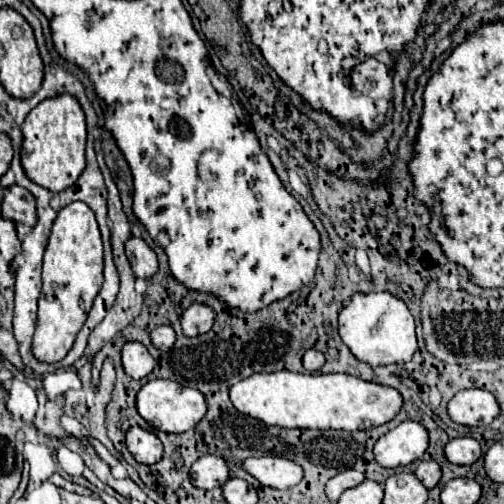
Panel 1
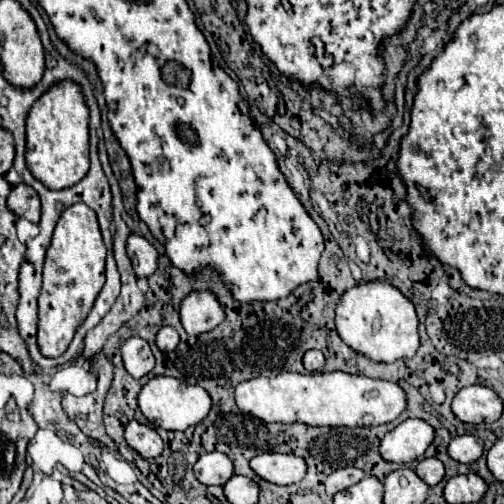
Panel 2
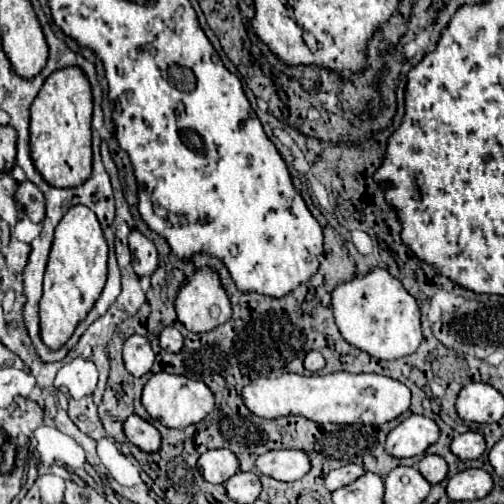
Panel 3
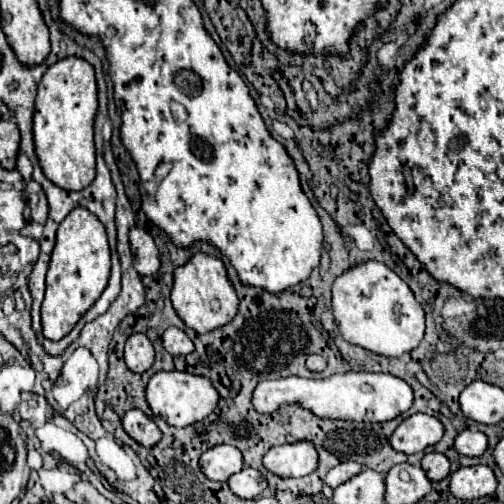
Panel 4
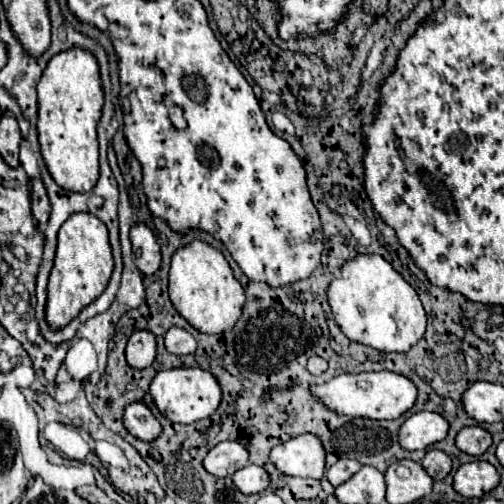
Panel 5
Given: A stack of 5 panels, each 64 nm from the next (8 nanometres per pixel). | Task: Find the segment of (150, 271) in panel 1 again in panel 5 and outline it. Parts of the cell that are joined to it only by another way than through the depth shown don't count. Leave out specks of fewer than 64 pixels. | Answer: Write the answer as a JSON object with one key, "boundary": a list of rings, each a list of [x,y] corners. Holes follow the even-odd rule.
{"boundary":[[[136,224],[130,230],[132,240],[132,252],[134,252],[134,264],[140,268],[142,274],[150,276],[158,270],[158,264],[162,260],[160,246],[156,242],[154,232],[146,224]]]}

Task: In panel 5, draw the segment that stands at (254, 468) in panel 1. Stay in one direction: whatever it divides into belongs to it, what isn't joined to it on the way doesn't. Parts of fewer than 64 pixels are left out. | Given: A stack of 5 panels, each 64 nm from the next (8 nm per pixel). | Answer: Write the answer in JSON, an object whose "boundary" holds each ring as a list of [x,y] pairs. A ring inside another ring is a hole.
{"boundary":[[[300,434],[284,444],[278,444],[270,452],[270,460],[276,468],[290,476],[308,476],[320,480],[321,486],[327,494],[334,494],[335,488],[324,476],[326,456],[324,446],[320,444],[318,436]]]}

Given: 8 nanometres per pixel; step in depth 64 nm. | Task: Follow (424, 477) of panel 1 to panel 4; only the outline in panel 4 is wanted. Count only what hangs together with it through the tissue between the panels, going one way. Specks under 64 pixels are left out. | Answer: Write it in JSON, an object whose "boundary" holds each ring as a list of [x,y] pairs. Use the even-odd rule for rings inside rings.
{"boundary":[[[428,452],[424,458],[422,458],[422,470],[426,472],[426,476],[434,482],[442,480],[448,476],[450,472],[450,462],[444,454],[440,452]]]}

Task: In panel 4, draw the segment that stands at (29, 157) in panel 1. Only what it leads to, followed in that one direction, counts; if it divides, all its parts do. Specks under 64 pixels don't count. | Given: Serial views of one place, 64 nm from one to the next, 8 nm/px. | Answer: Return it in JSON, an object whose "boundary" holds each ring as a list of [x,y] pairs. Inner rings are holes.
{"boundary":[[[68,56],[48,66],[36,96],[34,146],[48,180],[64,190],[84,190],[96,178],[94,118],[98,112],[98,88],[94,66],[78,56]]]}

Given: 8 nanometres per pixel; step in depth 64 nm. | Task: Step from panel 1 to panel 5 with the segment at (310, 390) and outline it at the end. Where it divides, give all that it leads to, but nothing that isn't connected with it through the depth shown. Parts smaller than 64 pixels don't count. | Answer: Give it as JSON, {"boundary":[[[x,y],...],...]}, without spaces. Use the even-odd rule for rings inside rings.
{"boundary":[[[380,370],[380,372],[362,372],[362,374],[342,374],[332,378],[326,384],[312,386],[310,388],[322,404],[326,404],[330,410],[344,414],[344,416],[364,416],[364,418],[374,418],[374,420],[394,420],[408,412],[418,396],[416,384],[396,372],[390,370]]]}

